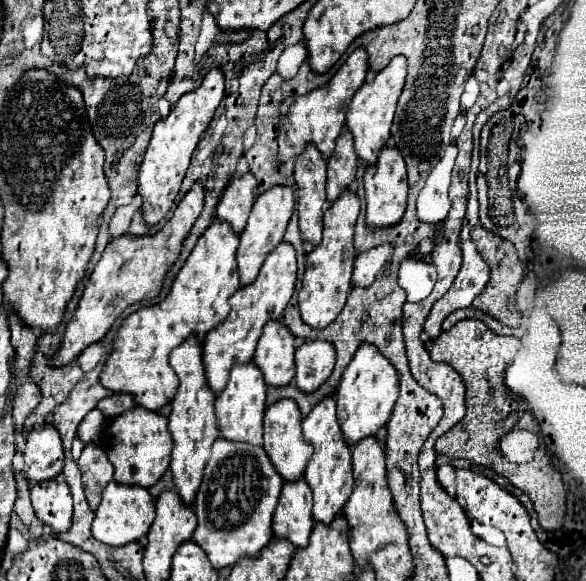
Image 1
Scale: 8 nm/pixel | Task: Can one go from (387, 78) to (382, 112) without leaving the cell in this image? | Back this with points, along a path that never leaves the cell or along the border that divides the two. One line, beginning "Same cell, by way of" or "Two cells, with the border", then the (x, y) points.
Same cell, by way of (382, 82)

